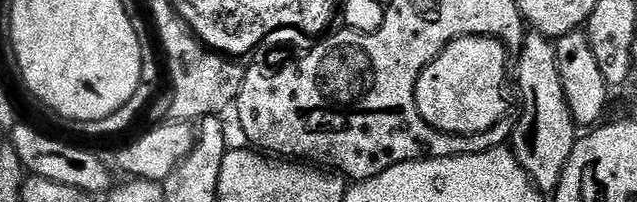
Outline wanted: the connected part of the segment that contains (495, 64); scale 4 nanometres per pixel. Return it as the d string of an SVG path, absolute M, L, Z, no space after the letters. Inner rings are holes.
M468 35L454 40L420 74L415 99L419 115L436 131L477 135L507 116L504 97L508 50L495 36Z

